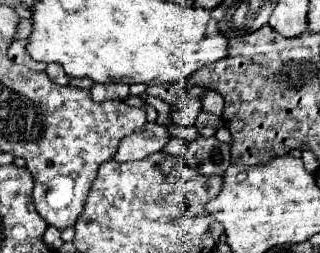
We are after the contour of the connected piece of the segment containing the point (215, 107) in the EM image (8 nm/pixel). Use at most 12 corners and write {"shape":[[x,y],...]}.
{"shape":[[207,90],[201,100],[205,112],[221,116],[223,98]]}

